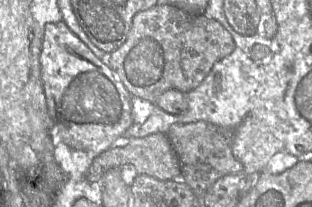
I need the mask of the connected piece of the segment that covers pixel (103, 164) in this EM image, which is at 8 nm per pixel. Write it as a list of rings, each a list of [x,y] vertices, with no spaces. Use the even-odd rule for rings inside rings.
[[[164,133],[120,140],[118,147],[111,147],[93,160],[86,172],[86,179],[91,183],[97,182],[109,170],[120,169],[126,164],[132,164],[140,175],[151,176],[159,180],[181,180],[182,172],[178,157],[169,138]]]

